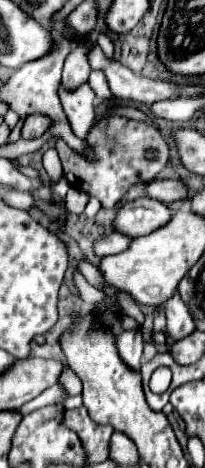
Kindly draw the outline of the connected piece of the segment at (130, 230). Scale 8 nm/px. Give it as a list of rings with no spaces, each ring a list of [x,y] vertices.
[[[137,184],[128,192],[137,192],[137,199],[119,209],[115,219],[117,231],[135,239],[167,225],[173,209],[157,199],[151,199],[146,193],[146,184]]]

